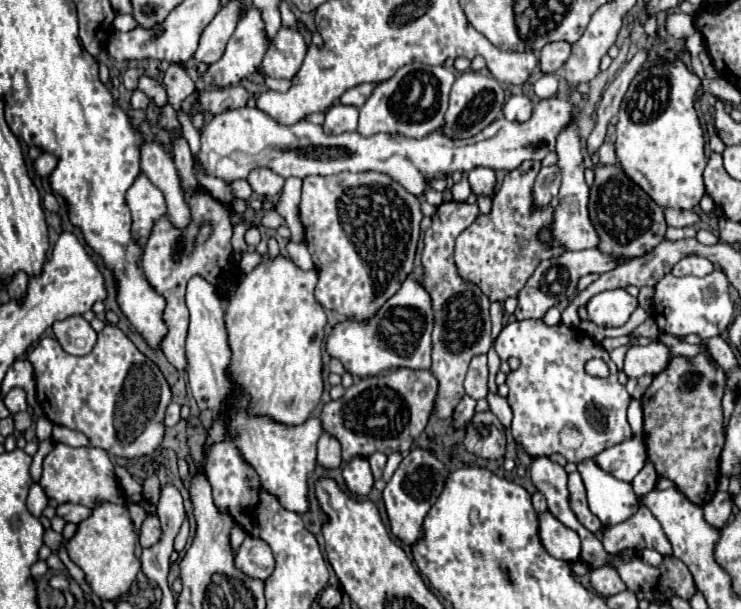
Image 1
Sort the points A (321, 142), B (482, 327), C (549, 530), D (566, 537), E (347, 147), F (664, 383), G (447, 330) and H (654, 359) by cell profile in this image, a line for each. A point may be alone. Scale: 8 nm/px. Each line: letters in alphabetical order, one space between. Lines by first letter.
A E
B G
C D
F
H

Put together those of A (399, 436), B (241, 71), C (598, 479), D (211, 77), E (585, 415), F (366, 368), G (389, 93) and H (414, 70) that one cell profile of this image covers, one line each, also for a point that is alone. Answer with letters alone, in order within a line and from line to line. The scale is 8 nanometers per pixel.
A
B D
C
E
F
G H

